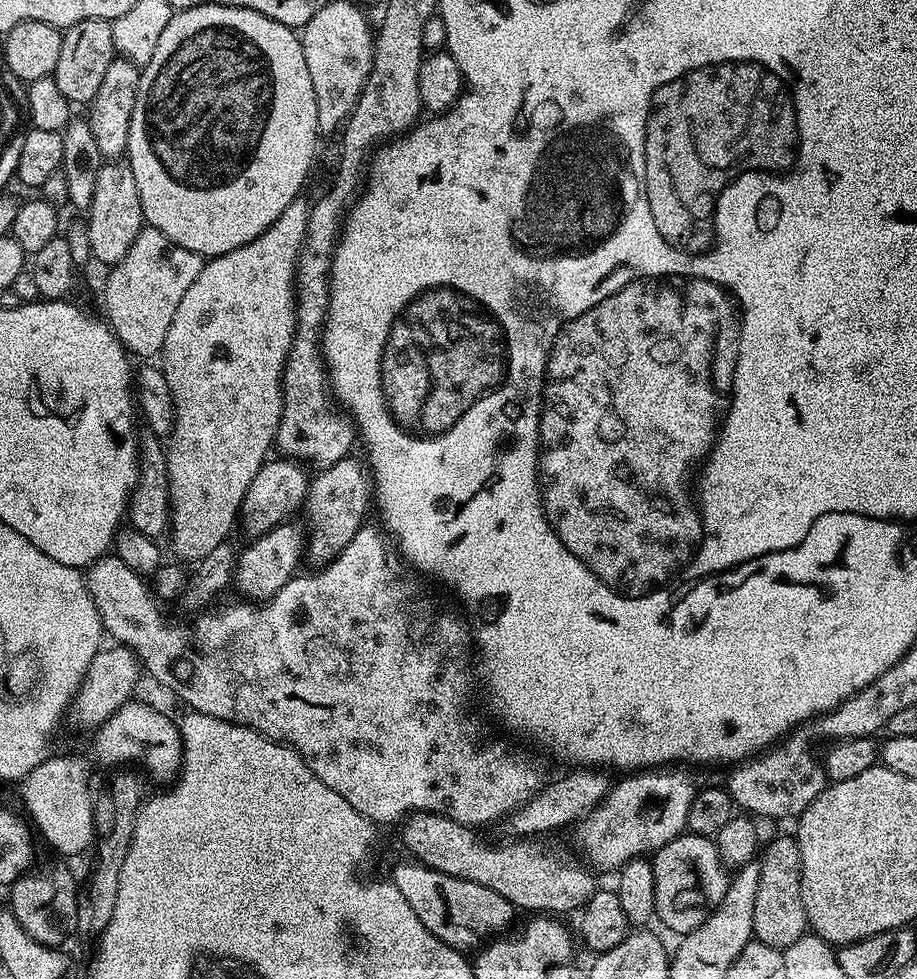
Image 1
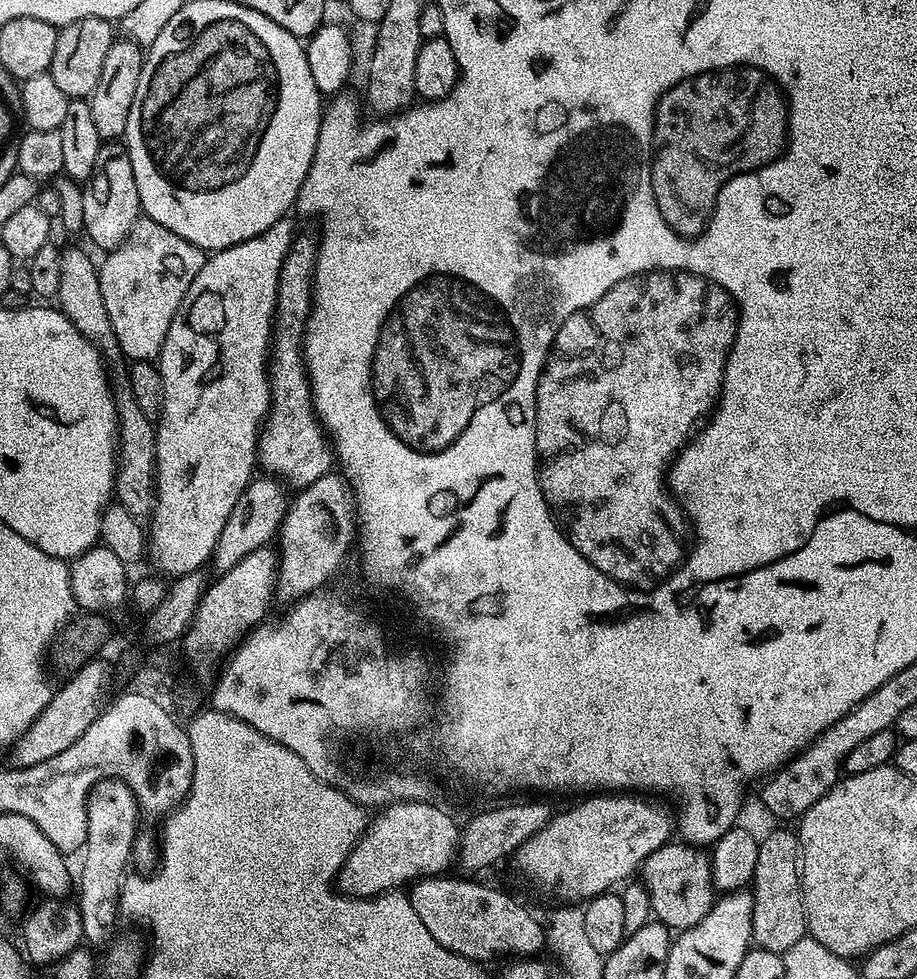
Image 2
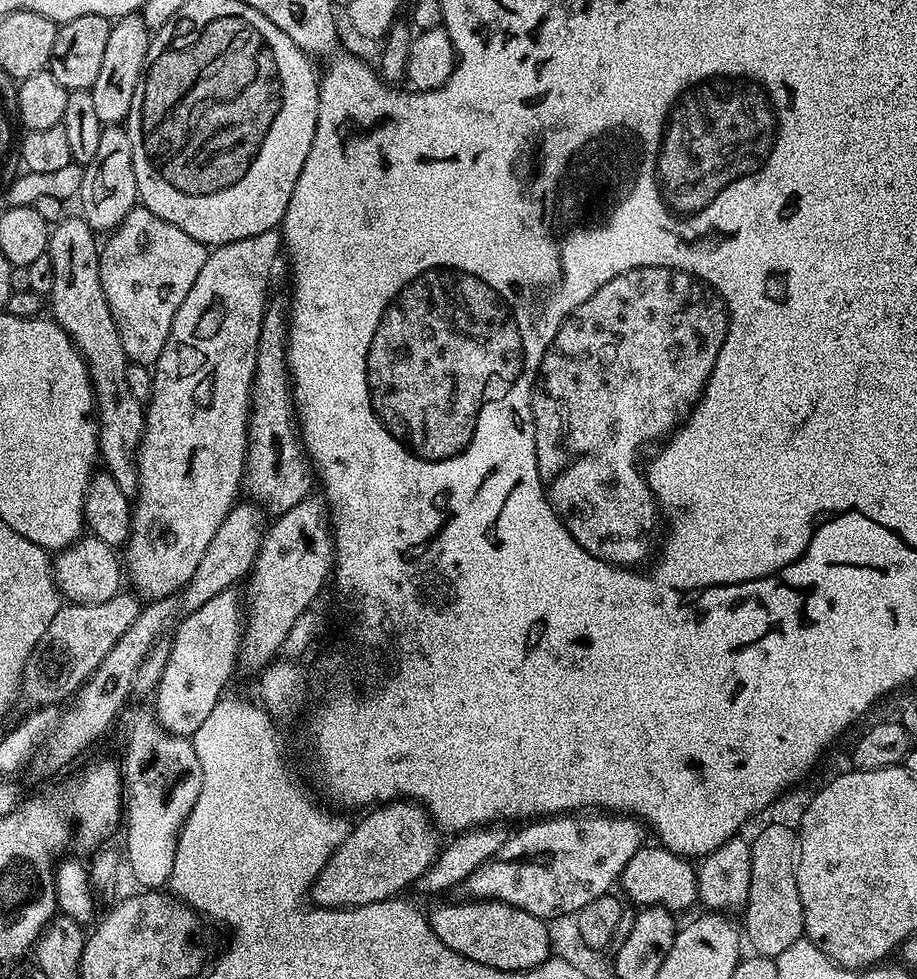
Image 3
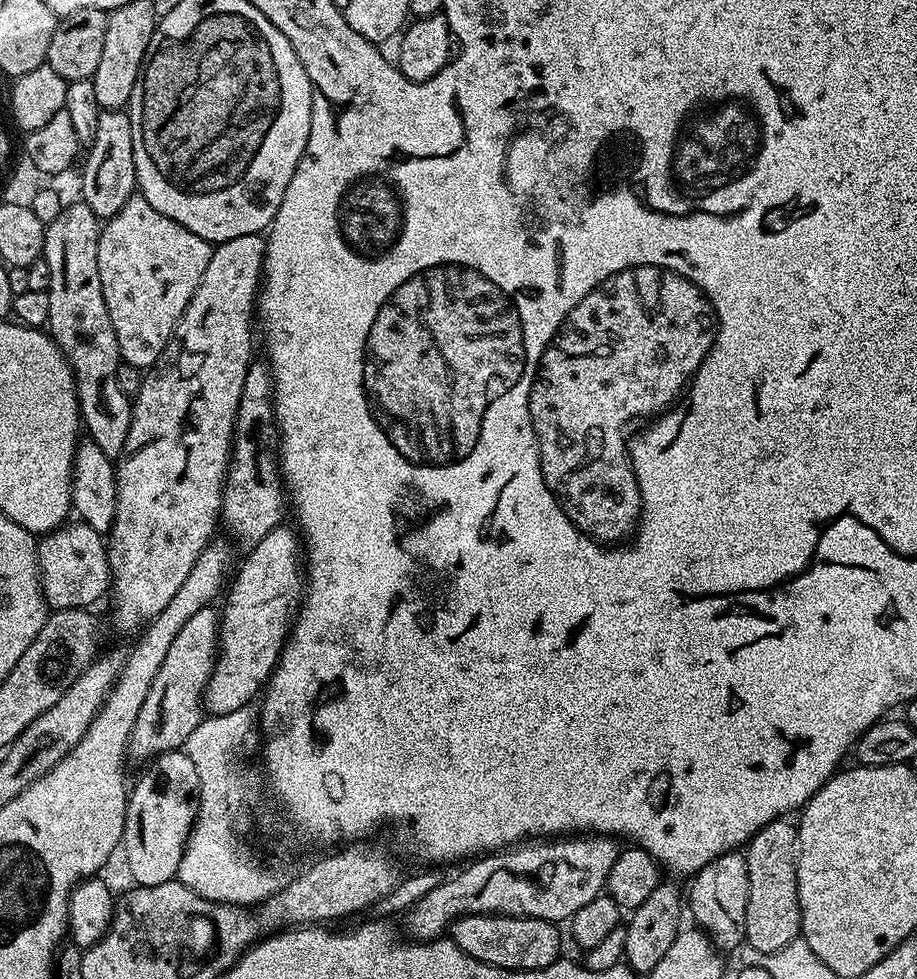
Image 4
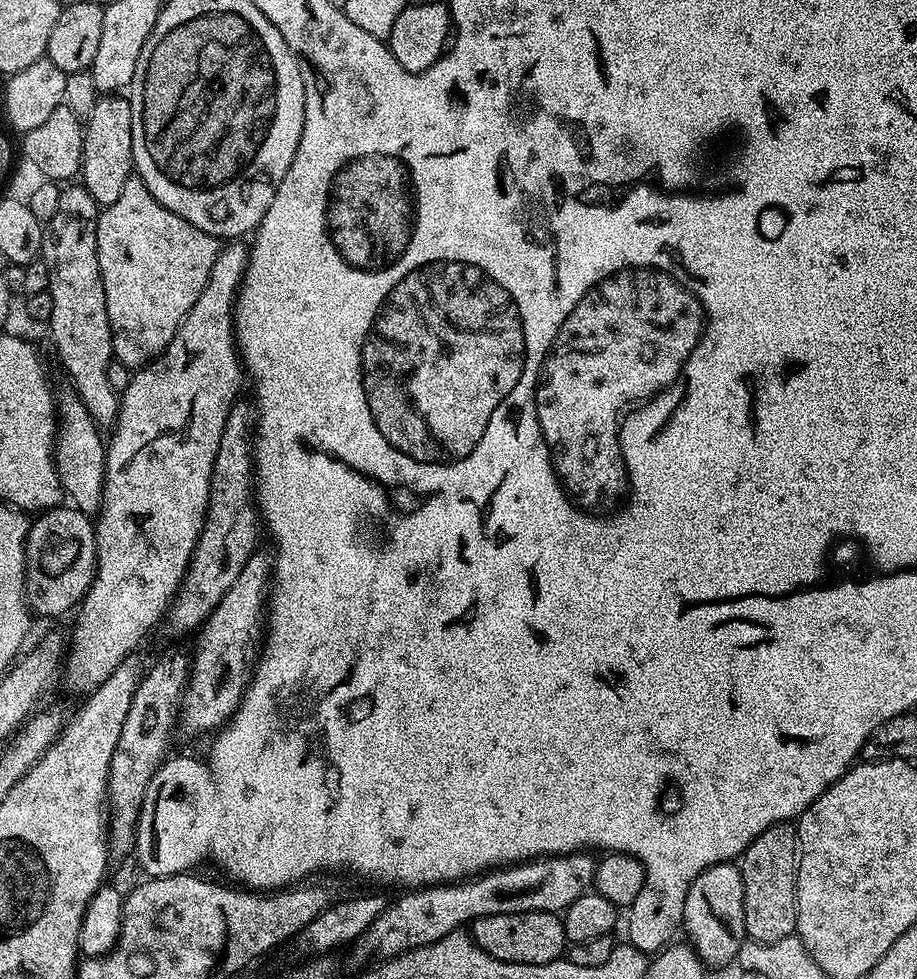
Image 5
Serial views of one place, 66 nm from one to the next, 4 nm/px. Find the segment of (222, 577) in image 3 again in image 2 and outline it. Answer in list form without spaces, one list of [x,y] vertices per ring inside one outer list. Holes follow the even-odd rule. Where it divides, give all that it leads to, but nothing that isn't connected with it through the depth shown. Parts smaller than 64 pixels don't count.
[[[260,474],[246,486],[244,493],[234,502],[234,510],[230,512],[230,518],[226,520],[226,526],[222,528],[222,534],[218,536],[218,542],[212,551],[211,563],[216,564],[217,573],[230,570],[246,558],[246,554],[254,554],[254,550],[267,548],[277,539],[280,524],[284,515],[288,513],[290,505],[290,492],[279,479],[268,474]]]

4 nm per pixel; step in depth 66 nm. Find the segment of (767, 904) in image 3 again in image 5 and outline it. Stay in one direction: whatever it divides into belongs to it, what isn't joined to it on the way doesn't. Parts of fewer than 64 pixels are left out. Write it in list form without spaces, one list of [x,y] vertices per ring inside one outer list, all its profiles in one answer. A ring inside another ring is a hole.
[[[795,823],[775,824],[744,851],[738,860],[744,887],[744,931],[748,940],[773,944],[796,930],[796,891],[800,865],[800,841]]]

